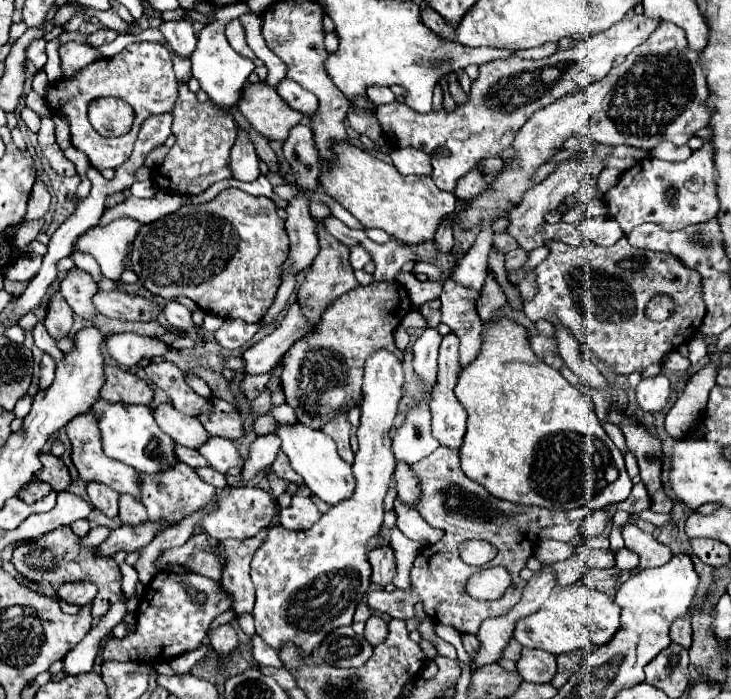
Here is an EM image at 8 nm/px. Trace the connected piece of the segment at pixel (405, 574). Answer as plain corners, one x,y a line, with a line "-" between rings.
399,528
393,530
381,530
379,536
385,536
391,540
391,546
395,550
395,558
397,558
397,576
393,580
395,588
399,590
411,590
411,580
409,580
409,572
411,572
411,564
415,560
415,556
421,552
421,544
415,540
409,540

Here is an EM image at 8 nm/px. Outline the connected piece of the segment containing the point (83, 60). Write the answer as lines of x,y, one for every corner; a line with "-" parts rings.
67,42
59,48
59,58
61,58
61,78
71,78
75,76
83,66
91,64
93,60
101,58
99,52
87,44
77,44
77,42

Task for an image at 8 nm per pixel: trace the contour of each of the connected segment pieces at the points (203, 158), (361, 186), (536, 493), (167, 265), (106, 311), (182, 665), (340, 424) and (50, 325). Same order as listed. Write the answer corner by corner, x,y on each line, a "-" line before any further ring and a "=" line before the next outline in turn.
187,84
179,86
179,98
173,108
173,136
175,144
169,148
163,164
159,167
161,186
181,194
201,194
211,184
231,178
229,168
229,152
231,144
237,138
237,128
233,116
229,112
221,112
211,102
201,104
197,96
187,88
=
349,142
335,148
335,162
325,166
319,176
321,188
349,210
363,228
381,228
391,238
405,244
431,242
441,218
455,210
455,196
435,186
429,176
403,176
393,164
351,146
=
495,318
487,324
477,358
459,372
455,394
467,410
461,468
471,480
485,486
493,496
549,510
571,510
577,506
597,510
607,504
623,502
631,494
633,482
627,476
623,454
605,434
595,414
593,400
571,386
559,370
547,366
535,356
529,346
527,328
515,320
=
227,188
227,190
219,192
207,204
201,204
201,206
181,206
175,214
167,216
165,220
141,226
141,230
139,230
139,234
137,234
135,242
133,242
131,268
137,274
137,278
141,280
141,284
149,292
155,292
155,296
161,296
165,300
177,298
177,296
187,296
193,302
197,302
199,308
205,310
205,312
211,312
211,314
221,316
221,318
241,318
241,320
251,324
251,322
257,322
263,316
263,312
267,312
267,308
273,304
273,298
277,294
277,286
281,282
279,280
279,266
283,264
283,260
287,256
287,246
289,246
289,240
287,240
287,232
285,232
285,222
277,216
277,206
269,198
265,198
265,196
251,196
247,192
241,192
239,188
=
99,292
95,294
95,308
99,314
117,320
151,322
161,314
161,306
149,298
133,296
127,292
=
210,645
202,646
192,652
183,654
174,658
171,663
172,669
178,674
186,674
191,671
191,668
201,660
208,652
=
345,414
335,416
331,422
327,422
327,424
323,426
323,432
335,440
335,444
337,444
337,448
339,448
339,456
341,456
347,464
353,464
353,458
355,458
355,456
353,456
351,446
349,446
349,436
353,434
353,428
351,428
347,416
345,416
=
59,292
51,298
49,312
47,312
47,318
45,318
43,324
45,324
47,332
49,332
55,340
67,338
69,332
71,332
71,326
73,326
73,312
71,312
69,304
63,300
63,296
61,296

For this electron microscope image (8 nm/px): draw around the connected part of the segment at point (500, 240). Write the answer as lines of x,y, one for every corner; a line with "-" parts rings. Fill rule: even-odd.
499,232
499,234
495,234
493,236
493,242
495,242
495,246
497,248
501,248
505,254
507,252
511,252
511,250
515,250
515,248
519,248
519,242
509,234
509,232

